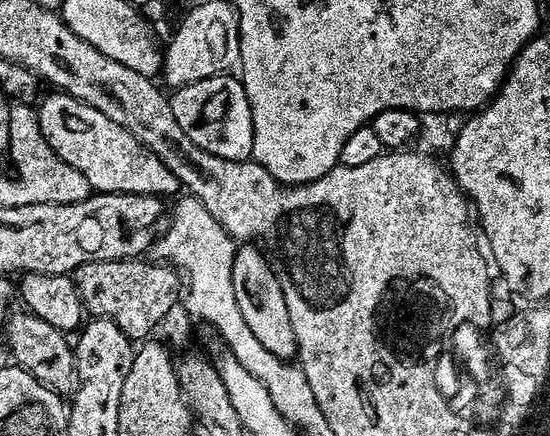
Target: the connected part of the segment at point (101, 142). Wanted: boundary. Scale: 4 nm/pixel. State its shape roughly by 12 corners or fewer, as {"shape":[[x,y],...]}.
{"shape":[[51,93],[54,153],[95,193],[167,198],[176,174],[108,114]]}

